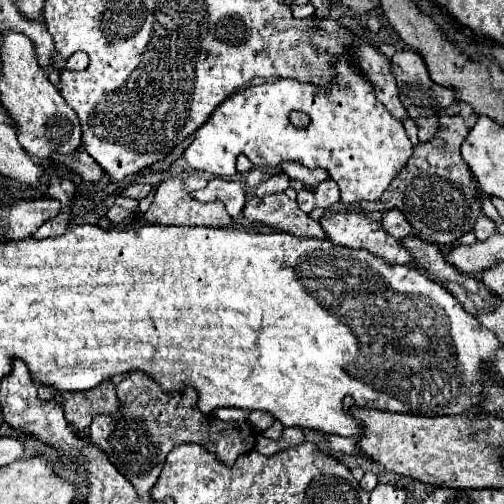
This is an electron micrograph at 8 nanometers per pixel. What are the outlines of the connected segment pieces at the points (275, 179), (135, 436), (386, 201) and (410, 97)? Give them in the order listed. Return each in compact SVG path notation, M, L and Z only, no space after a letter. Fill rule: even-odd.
M273 174L267 180L263 180L257 188L257 196L267 196L267 194L277 194L277 192L285 192L289 188L289 178L287 174Z
M135 372L135 380L137 382L117 384L121 410L115 414L97 414L89 426L89 436L93 444L109 456L111 464L127 480L131 480L139 498L149 498L149 492L163 470L165 456L179 444L203 444L209 452L215 452L223 462L227 462L227 466L231 466L239 454L255 448L255 432L247 420L223 422L219 418L205 416L195 406L199 400L195 390L183 390L183 394L163 394L163 390L151 382L149 374Z
M441 116L439 130L429 142L413 148L413 156L401 170L403 186L399 192L385 192L381 204L391 210L399 208L407 222L415 228L421 240L429 244L453 244L463 234L471 232L477 218L483 216L483 196L477 192L477 182L461 158L461 142L469 134L461 116Z
M395 52L391 66L395 70L393 74L399 86L399 98L411 118L439 116L439 110L445 110L455 102L451 88L443 88L429 78L427 66L419 52Z

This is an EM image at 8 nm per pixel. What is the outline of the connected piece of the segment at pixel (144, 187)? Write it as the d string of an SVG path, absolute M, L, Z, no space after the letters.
M133 184L124 189L120 195L134 198L138 201L147 197L152 190L152 186L150 184Z

